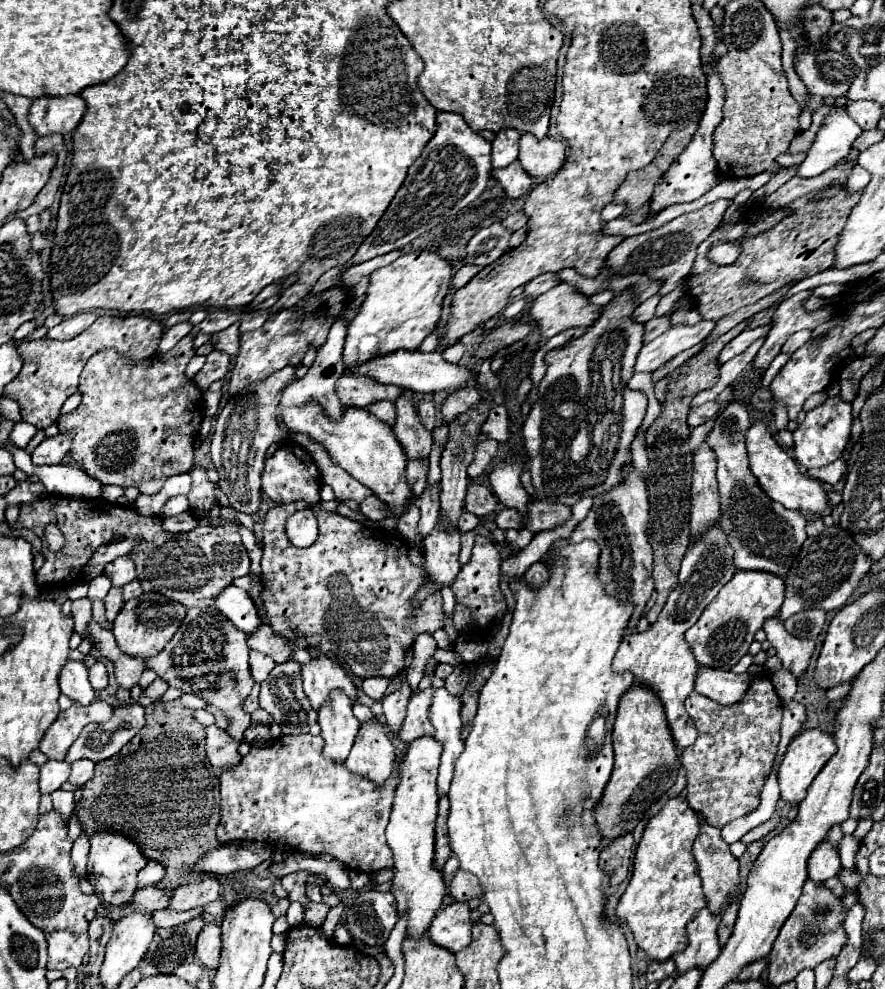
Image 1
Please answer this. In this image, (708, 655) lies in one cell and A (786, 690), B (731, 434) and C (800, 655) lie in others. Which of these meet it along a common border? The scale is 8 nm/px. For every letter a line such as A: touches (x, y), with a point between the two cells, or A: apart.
A: apart
B: touches (764, 571)
C: touches (769, 618)

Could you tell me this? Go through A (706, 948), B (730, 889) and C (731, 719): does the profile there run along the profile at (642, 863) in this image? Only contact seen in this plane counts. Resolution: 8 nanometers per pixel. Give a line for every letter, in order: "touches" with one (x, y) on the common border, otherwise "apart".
A: touches (687, 933)
B: touches (697, 865)
C: touches (691, 807)

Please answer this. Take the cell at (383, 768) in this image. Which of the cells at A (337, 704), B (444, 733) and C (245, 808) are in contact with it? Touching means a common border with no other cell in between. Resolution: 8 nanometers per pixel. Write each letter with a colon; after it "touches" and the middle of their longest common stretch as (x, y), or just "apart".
A: touches (354, 741)
B: apart
C: touches (365, 777)

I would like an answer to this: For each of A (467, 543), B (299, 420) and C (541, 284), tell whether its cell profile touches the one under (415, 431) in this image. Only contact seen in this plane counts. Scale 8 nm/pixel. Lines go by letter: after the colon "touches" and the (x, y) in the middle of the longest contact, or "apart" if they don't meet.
A: apart
B: touches (400, 443)
C: apart

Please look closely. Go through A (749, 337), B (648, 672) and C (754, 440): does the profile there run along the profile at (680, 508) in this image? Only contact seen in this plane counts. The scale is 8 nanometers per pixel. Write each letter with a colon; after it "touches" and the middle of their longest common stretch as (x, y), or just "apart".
A: touches (726, 344)
B: touches (676, 584)
C: apart

